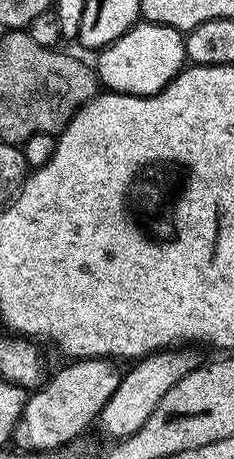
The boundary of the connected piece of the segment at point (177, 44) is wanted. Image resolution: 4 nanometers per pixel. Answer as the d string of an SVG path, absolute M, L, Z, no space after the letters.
M146 22L134 24L125 34L121 34L121 38L106 48L98 49L99 61L93 64L98 83L104 89L130 96L157 94L185 67L187 51L183 37L184 33L169 26Z

